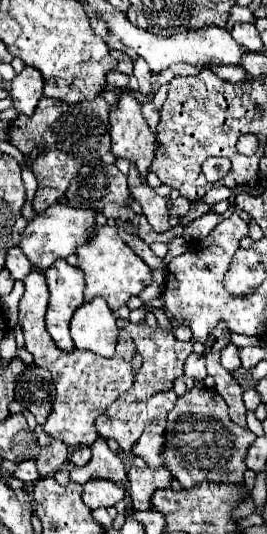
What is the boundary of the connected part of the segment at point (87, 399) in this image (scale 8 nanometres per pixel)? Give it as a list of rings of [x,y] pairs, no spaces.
[[[32,270],[24,278],[26,292],[20,300],[20,328],[24,332],[26,350],[34,356],[34,364],[46,368],[56,384],[56,398],[54,408],[48,420],[44,422],[44,434],[52,440],[66,444],[68,448],[76,446],[90,446],[96,438],[96,418],[114,402],[122,392],[126,392],[134,384],[134,370],[132,370],[132,356],[136,354],[136,344],[128,336],[126,330],[120,330],[118,348],[114,358],[100,358],[86,350],[74,350],[72,354],[64,354],[48,336],[44,326],[46,306],[48,306],[48,284],[40,270]]]

